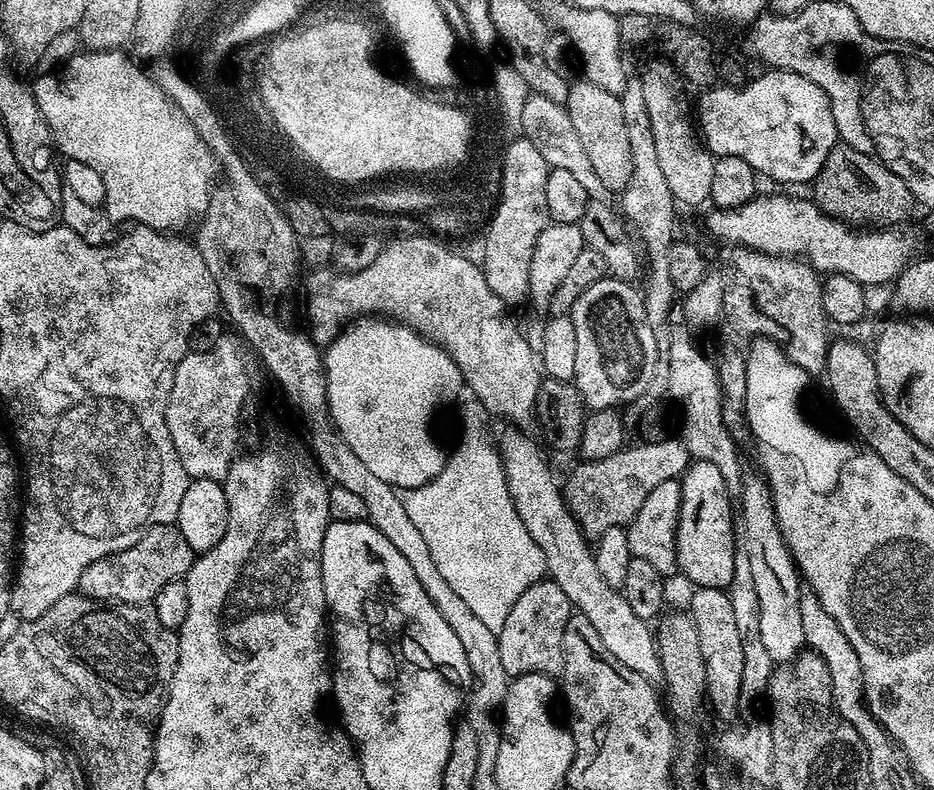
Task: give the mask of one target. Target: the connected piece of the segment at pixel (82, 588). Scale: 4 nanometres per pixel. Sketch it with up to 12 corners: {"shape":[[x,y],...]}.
{"shape":[[175,524],[82,570],[91,600],[148,606],[187,577],[191,546]]}

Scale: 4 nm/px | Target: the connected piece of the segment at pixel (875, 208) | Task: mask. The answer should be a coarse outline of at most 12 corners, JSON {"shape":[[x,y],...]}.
{"shape":[[830,150],[815,203],[853,226],[892,226],[912,192],[872,156]]}

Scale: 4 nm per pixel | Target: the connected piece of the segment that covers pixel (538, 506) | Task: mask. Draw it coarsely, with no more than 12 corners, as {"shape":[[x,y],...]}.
{"shape":[[500,432],[510,498],[547,575],[606,648],[663,681],[649,623],[598,571],[544,452]]}

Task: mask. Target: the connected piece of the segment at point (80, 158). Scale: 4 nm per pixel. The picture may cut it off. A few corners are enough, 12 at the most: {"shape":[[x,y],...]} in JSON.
{"shape":[[120,50],[37,75],[109,220],[184,228],[217,157]]}

